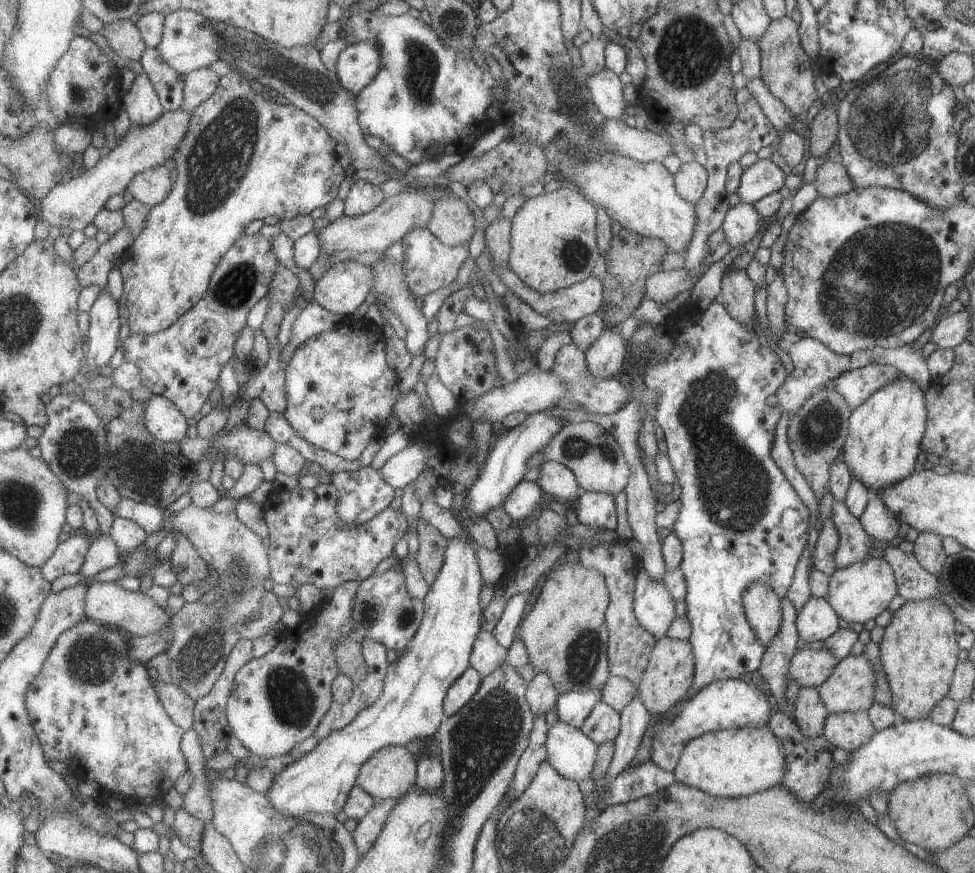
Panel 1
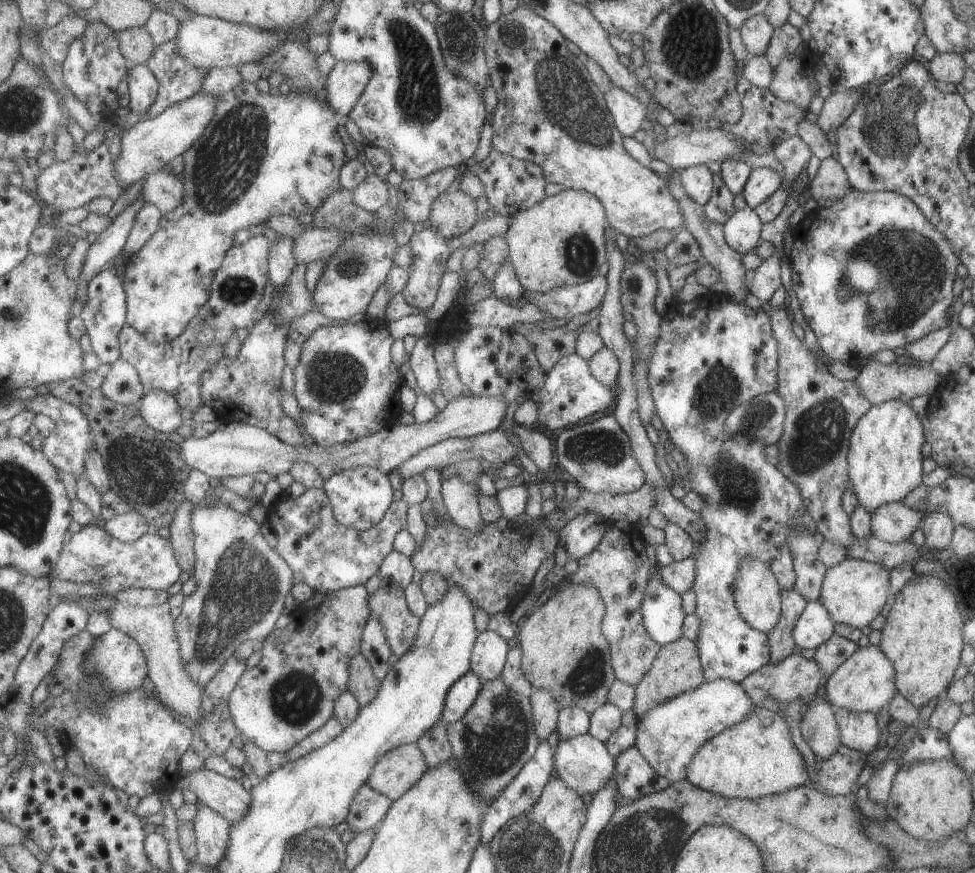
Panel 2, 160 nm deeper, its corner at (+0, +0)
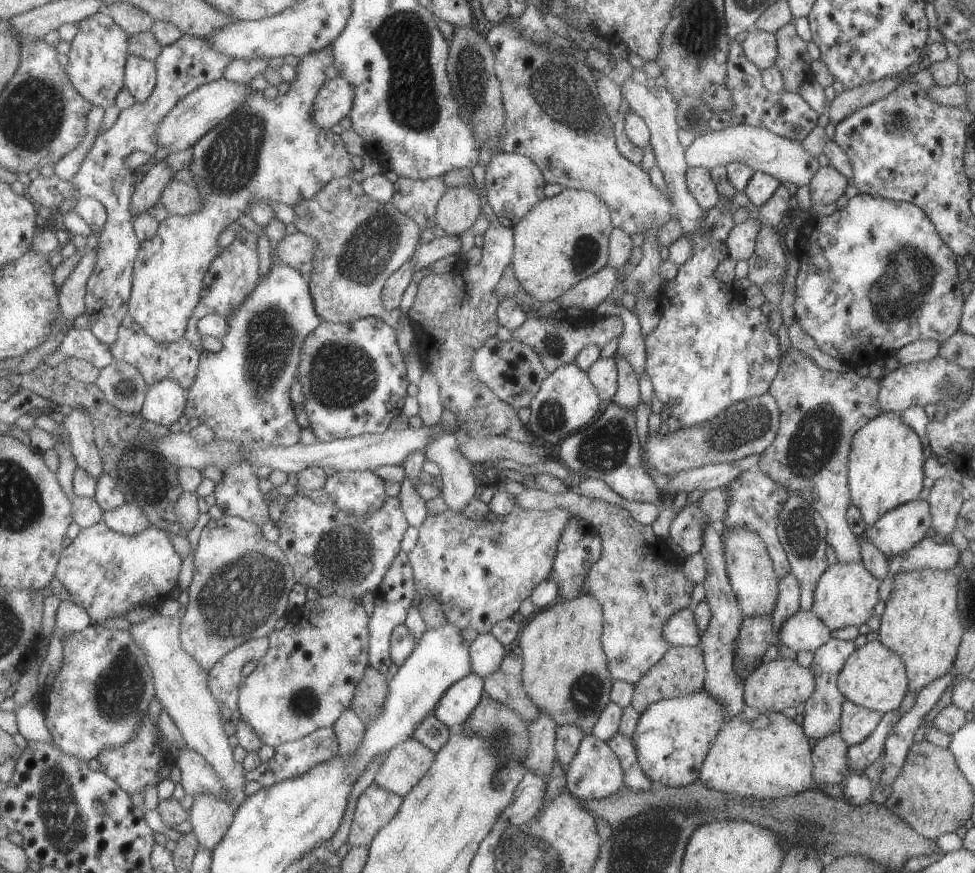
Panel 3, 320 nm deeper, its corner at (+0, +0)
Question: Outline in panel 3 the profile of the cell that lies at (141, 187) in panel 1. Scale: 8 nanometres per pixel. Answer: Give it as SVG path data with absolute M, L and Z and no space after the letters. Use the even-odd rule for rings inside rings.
M174 179L164 190L160 202L172 215L192 215L204 207L202 194L197 184L185 184Z

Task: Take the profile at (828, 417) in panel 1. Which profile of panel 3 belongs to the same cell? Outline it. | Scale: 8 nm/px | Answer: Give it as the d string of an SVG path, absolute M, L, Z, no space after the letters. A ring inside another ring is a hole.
M790 347L780 358L777 374L770 382L768 393L777 403L780 423L773 442L763 450L757 461L758 468L778 485L801 495L820 515L826 524L826 544L836 554L837 563L861 563L859 538L851 532L846 519L847 507L851 506L847 461L851 439L862 426L883 410L878 403L879 385L863 372L851 369L848 372L820 369L809 357Z

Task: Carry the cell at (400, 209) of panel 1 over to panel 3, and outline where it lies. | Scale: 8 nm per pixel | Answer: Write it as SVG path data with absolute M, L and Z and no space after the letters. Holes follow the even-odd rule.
M301 231L288 234L274 248L278 262L300 270L303 263L311 263L318 249L316 240Z

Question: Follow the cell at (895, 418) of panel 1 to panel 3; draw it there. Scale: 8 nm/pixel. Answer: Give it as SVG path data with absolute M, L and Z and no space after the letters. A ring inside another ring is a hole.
M884 411L872 418L853 435L848 452L847 480L850 502L859 509L862 521L872 525L882 514L896 506L917 499L922 488L923 452L919 437L909 428L895 411Z

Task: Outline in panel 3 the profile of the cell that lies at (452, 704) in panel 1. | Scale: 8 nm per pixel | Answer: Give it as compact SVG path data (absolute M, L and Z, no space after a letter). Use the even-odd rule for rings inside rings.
M472 672L460 678L437 701L436 708L432 712L435 718L447 728L453 724L463 725L479 704L484 693L483 685L480 675Z

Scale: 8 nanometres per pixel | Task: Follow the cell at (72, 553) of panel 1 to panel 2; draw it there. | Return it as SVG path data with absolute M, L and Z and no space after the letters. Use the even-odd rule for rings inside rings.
M101 521L82 527L78 533L72 535L64 546L51 577L77 584L95 582L99 584L101 593L113 596L127 589L165 591L179 582L183 571L170 538L163 538L152 531L144 534L138 541L125 542L115 538Z

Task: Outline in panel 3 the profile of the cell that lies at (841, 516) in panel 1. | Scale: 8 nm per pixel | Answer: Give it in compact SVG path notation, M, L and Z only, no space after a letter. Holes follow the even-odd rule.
M923 537L903 554L888 558L891 574L901 571L920 571L921 569L950 570L958 564L959 549L947 538L935 542L933 537Z

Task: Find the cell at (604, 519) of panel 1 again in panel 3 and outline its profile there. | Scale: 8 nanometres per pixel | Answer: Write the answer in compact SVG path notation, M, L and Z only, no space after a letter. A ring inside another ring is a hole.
M571 515L565 528L561 531L554 550L553 562L547 578L557 585L556 602L571 601L578 596L587 594L584 580L592 564L598 561L601 554L600 538L593 527L577 515Z

